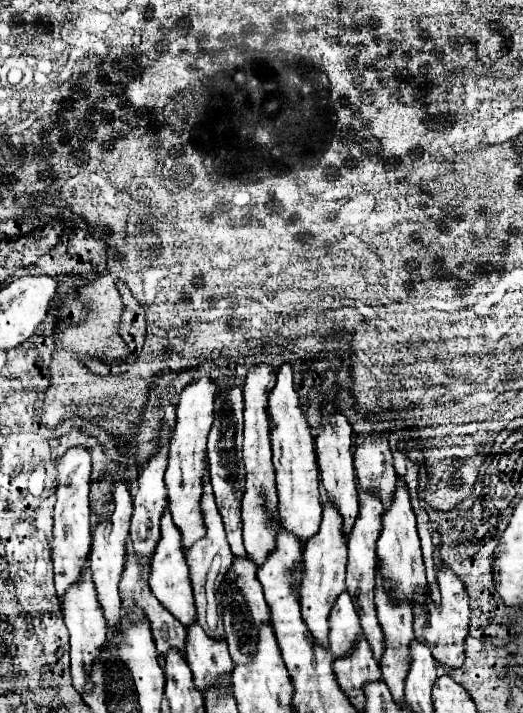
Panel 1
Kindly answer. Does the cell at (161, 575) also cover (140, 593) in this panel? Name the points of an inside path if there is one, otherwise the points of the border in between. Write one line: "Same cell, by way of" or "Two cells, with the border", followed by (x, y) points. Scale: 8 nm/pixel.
Two cells, with the border (151, 558), (151, 575), (148, 579), (151, 592), (186, 628)

